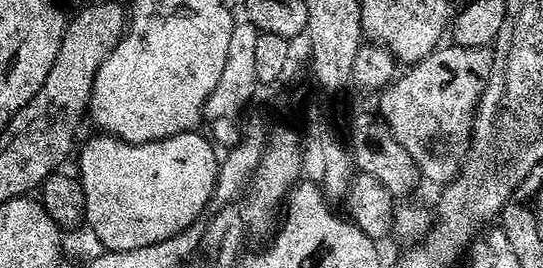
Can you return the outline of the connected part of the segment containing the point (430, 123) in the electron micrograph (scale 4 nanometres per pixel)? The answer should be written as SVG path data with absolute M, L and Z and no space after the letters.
M440 46L421 62L408 66L404 70L407 72L378 96L378 114L389 125L393 137L401 141L401 149L413 157L426 182L450 184L464 166L471 150L475 112L489 90L491 59L487 54L474 47Z

